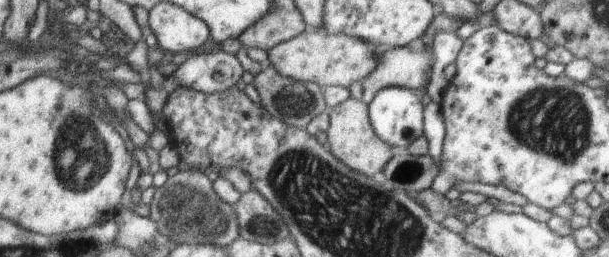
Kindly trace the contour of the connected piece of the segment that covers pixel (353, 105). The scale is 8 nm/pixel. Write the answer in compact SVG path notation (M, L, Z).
M350 97L344 103L330 109L328 114L329 126L324 143L333 155L351 170L369 178L383 171L385 165L393 158L395 150L376 135L369 120L368 104Z

